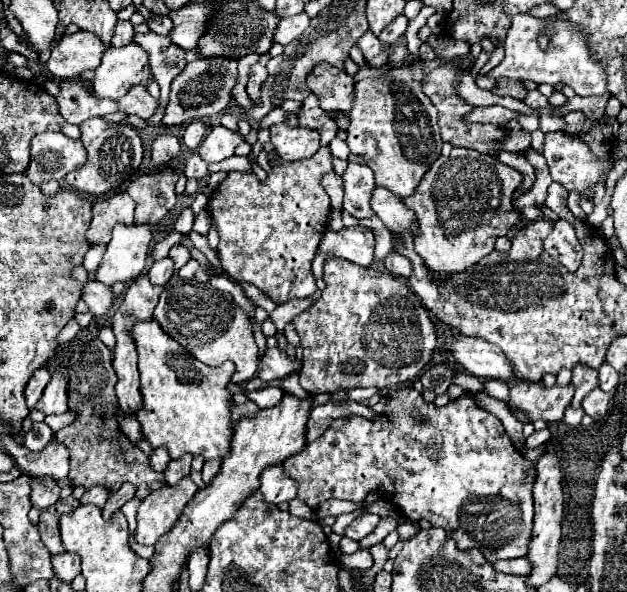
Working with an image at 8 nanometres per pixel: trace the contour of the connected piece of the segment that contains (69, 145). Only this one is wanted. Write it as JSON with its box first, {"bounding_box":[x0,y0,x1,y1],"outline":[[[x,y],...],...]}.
{"bounding_box":[27,133,87,185],"outline":[[[37,133],[31,139],[31,163],[27,167],[27,177],[35,185],[49,179],[63,183],[65,175],[79,169],[85,163],[87,151],[81,141],[69,139],[63,133]]]}

